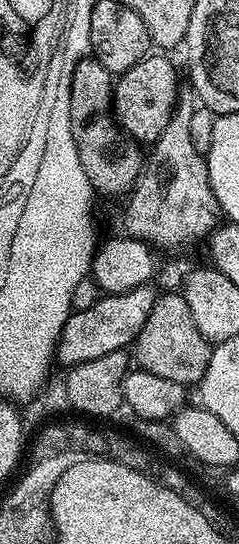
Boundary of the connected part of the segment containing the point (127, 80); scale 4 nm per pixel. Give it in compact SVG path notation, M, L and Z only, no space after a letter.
M148 55L141 62L116 78L113 87L112 112L118 126L138 143L155 143L163 135L167 123L177 108L177 69L168 61L168 56Z

